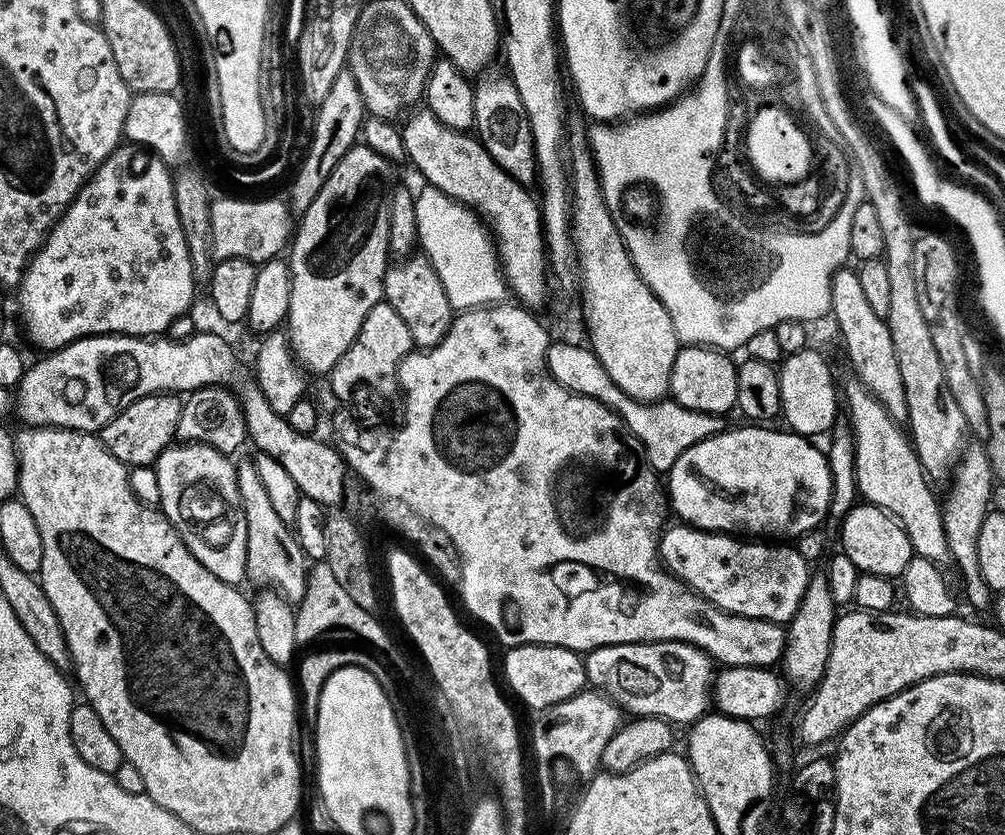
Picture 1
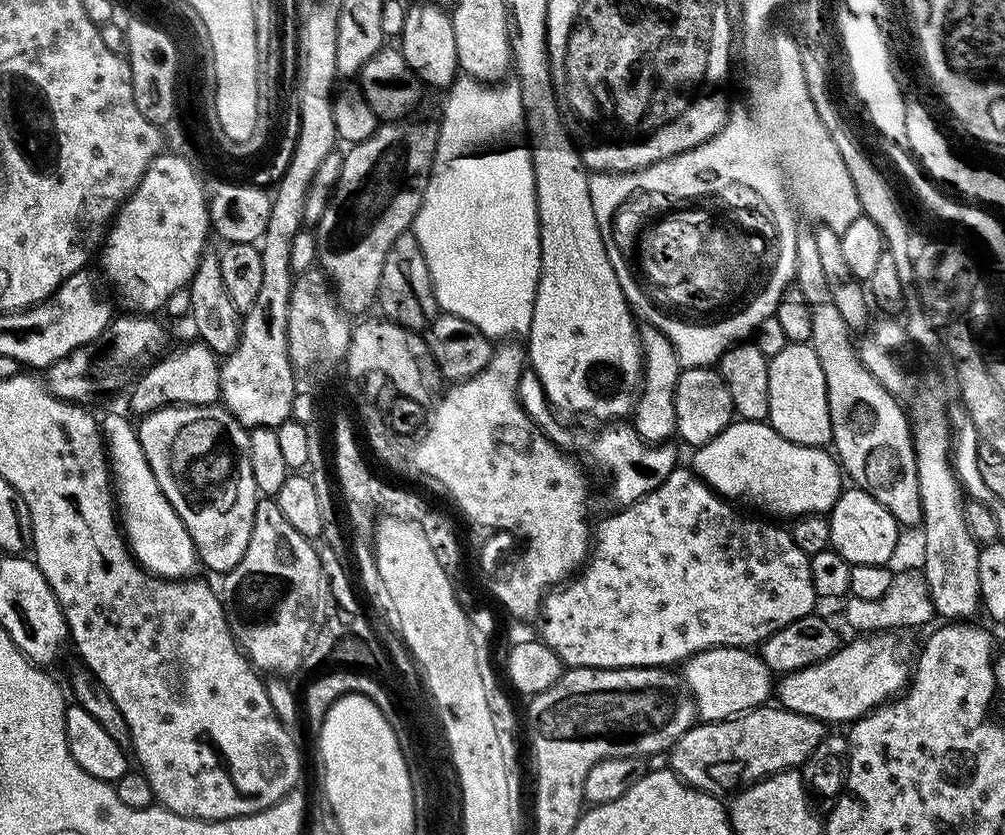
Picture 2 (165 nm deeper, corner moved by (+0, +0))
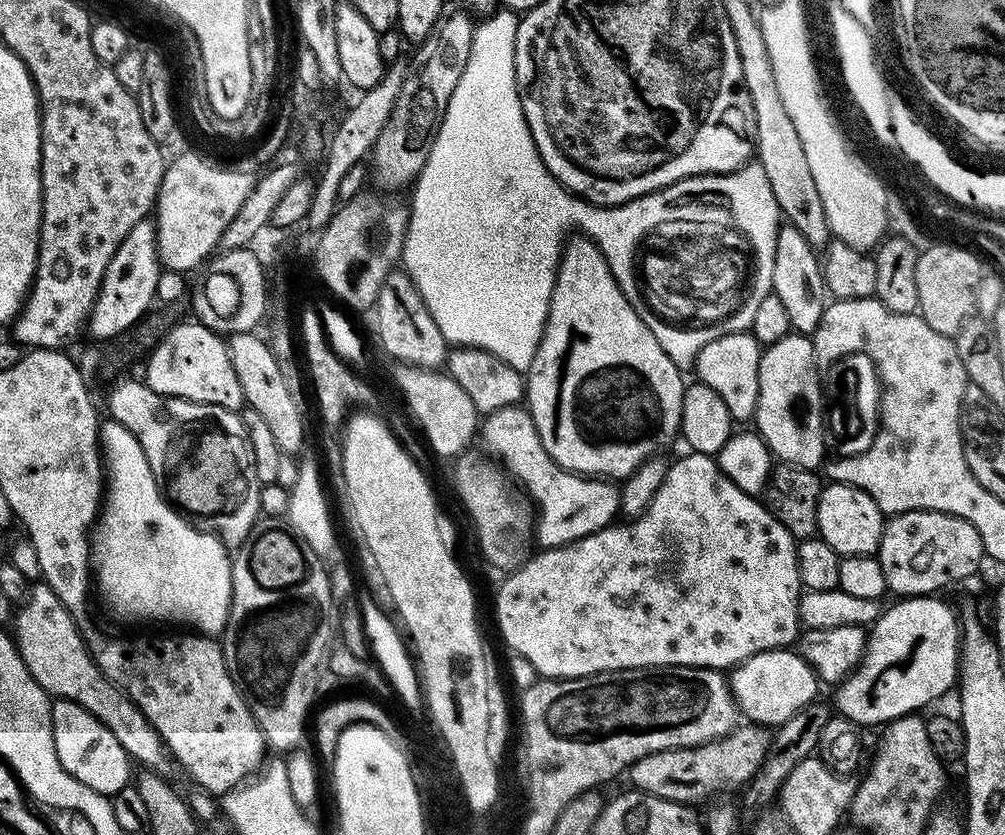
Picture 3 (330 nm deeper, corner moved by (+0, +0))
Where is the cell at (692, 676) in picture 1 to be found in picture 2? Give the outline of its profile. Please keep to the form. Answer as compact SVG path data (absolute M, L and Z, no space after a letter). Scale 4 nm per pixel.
M708 648L704 652L695 652L690 659L683 661L682 679L689 692L692 693L696 703L696 714L701 721L711 722L713 720L730 720L733 716L743 716L744 713L752 711L769 703L774 692L774 674L766 666L759 654L743 648Z

